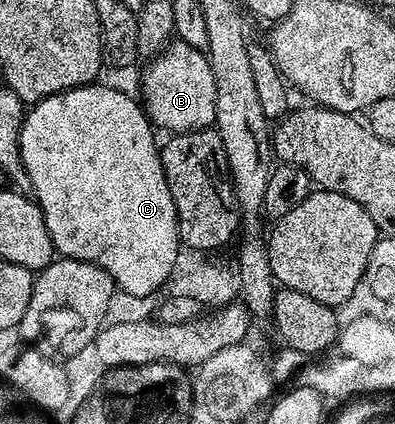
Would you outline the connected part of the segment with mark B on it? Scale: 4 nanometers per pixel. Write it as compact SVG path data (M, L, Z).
M176 38L167 46L161 48L145 64L140 78L142 107L157 129L165 128L165 133L179 134L182 132L195 132L197 128L215 125L218 86L214 86L214 70L210 66L207 55L201 49L192 48L186 42Z

